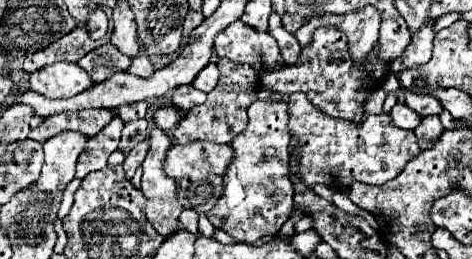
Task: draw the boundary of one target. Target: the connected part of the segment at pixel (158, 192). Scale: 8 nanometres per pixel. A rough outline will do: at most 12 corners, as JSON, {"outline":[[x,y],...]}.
{"outline":[[149,136],[141,190],[145,216],[161,236],[179,230],[177,184],[163,172],[171,138]]}

